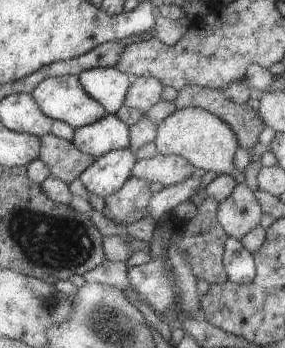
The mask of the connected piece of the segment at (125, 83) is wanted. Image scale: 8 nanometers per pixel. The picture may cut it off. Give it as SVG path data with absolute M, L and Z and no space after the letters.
M115 67L83 70L78 75L79 84L85 93L97 102L108 114L116 114L123 105L131 77Z

